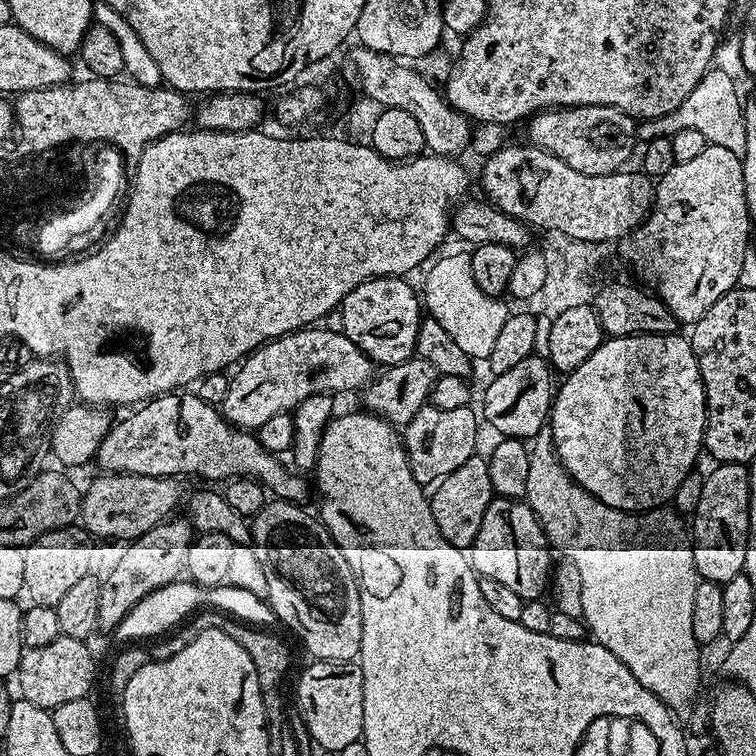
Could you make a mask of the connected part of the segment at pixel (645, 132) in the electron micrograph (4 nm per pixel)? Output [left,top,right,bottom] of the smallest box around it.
[638,75,746,157]

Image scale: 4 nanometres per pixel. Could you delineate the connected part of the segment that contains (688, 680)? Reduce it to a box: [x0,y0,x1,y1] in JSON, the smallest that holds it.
[523,426,702,714]

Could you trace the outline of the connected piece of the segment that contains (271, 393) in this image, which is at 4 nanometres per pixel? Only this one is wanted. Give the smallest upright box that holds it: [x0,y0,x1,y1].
[222,326,376,430]

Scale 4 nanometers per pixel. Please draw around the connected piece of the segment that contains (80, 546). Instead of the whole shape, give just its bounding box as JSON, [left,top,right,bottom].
[22,527,93,608]

